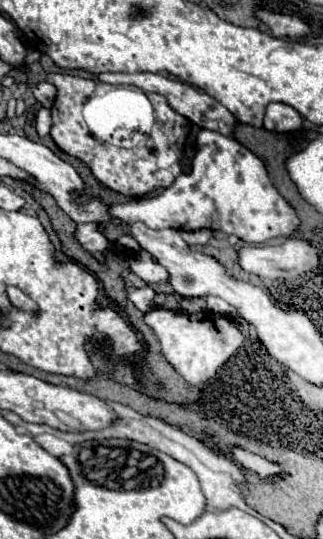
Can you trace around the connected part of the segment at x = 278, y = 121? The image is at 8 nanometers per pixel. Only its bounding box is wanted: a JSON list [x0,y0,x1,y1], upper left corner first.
[263,103,301,131]

